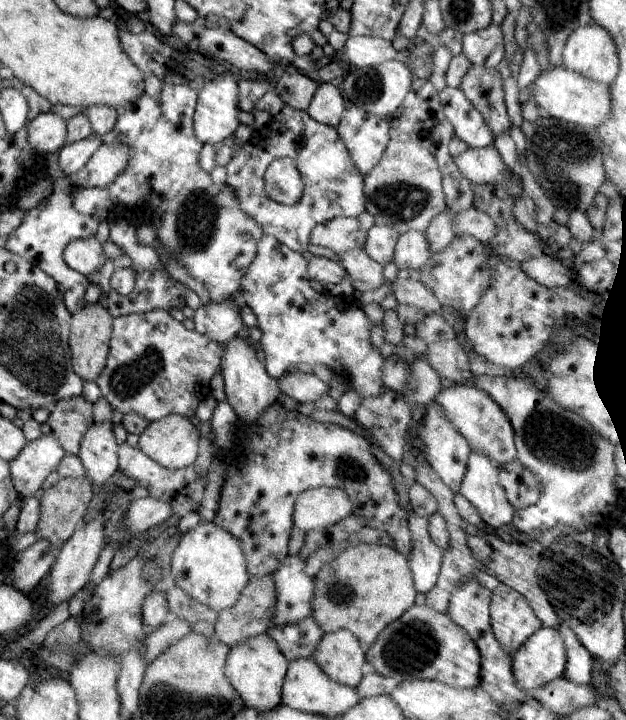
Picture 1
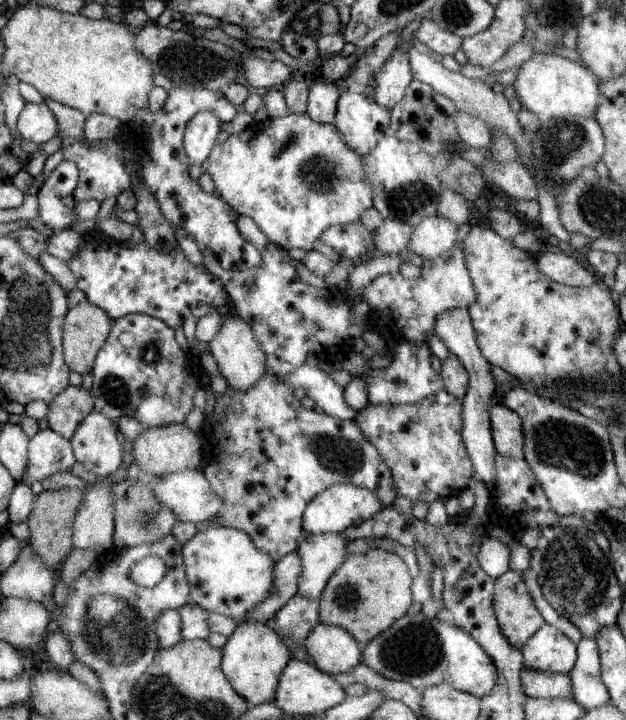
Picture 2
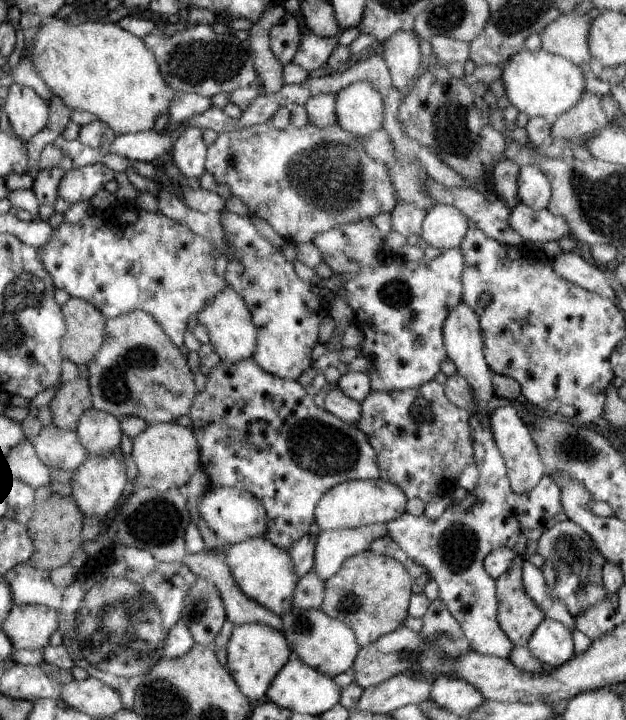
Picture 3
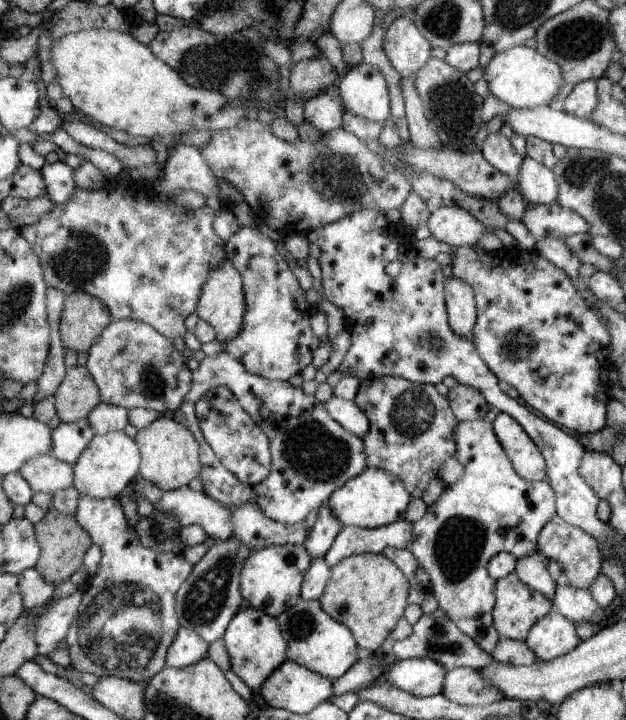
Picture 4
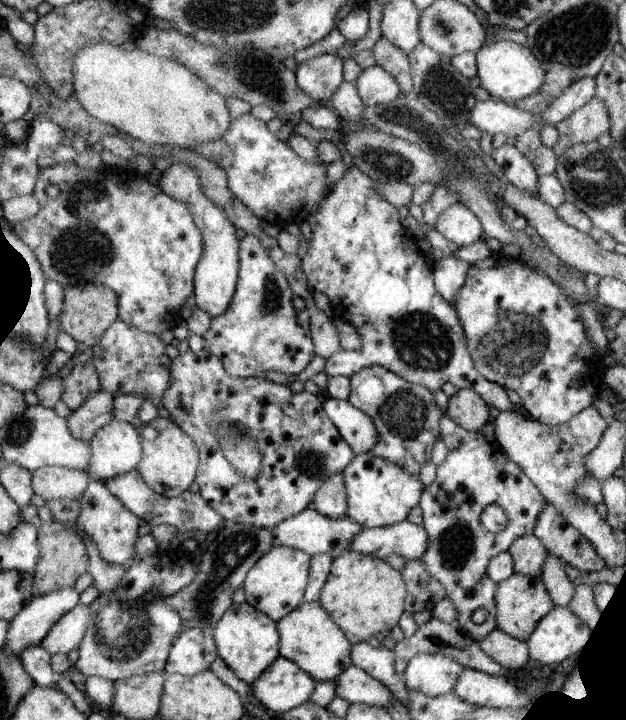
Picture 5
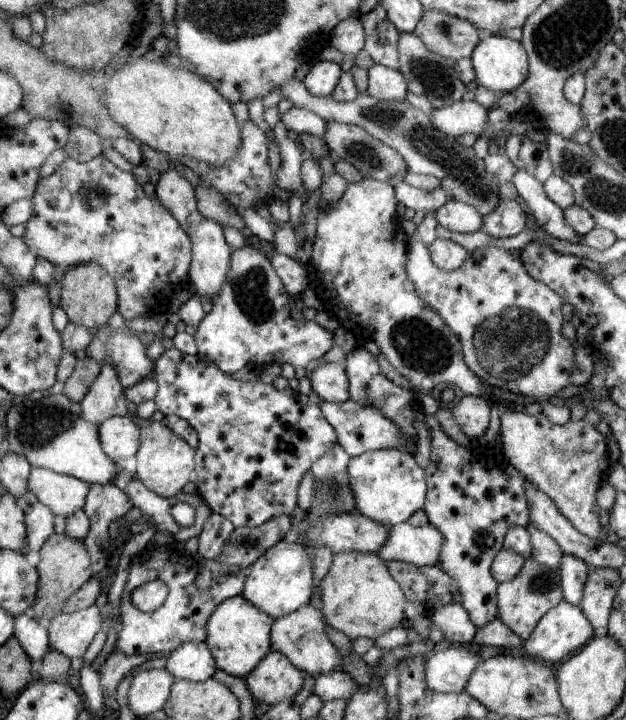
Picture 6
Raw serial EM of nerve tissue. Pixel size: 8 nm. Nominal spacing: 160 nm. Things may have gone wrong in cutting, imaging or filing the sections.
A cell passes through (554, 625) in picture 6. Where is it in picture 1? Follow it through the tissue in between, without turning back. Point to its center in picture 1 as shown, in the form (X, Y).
(542, 658)

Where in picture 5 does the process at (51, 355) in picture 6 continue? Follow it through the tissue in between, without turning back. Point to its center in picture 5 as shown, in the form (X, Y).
(13, 359)

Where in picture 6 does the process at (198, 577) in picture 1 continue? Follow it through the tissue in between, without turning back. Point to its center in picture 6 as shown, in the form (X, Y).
(281, 582)

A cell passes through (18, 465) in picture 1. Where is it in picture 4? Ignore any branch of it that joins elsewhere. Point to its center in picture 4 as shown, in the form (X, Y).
(70, 440)

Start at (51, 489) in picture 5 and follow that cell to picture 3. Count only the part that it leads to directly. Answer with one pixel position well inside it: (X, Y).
(24, 464)

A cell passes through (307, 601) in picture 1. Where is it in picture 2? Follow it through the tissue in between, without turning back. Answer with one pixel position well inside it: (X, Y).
(320, 555)

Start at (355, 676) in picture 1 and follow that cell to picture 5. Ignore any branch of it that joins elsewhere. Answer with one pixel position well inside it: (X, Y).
(308, 637)

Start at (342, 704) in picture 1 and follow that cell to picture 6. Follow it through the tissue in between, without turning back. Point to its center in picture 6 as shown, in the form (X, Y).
(275, 680)

